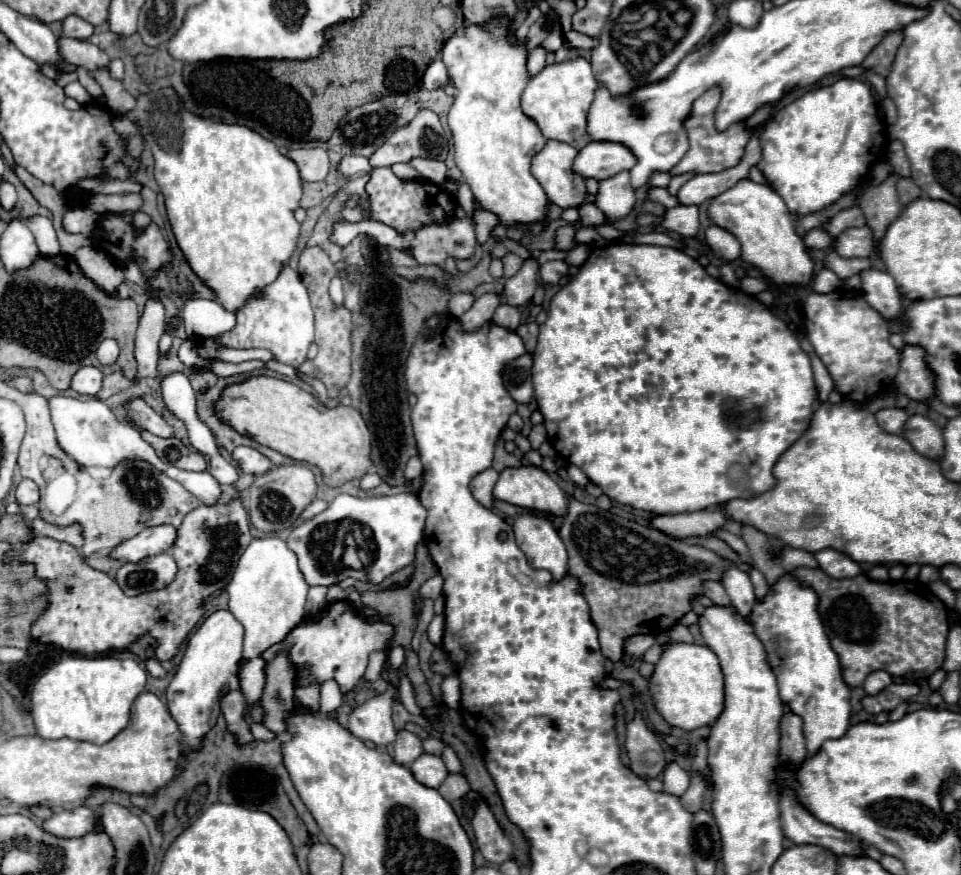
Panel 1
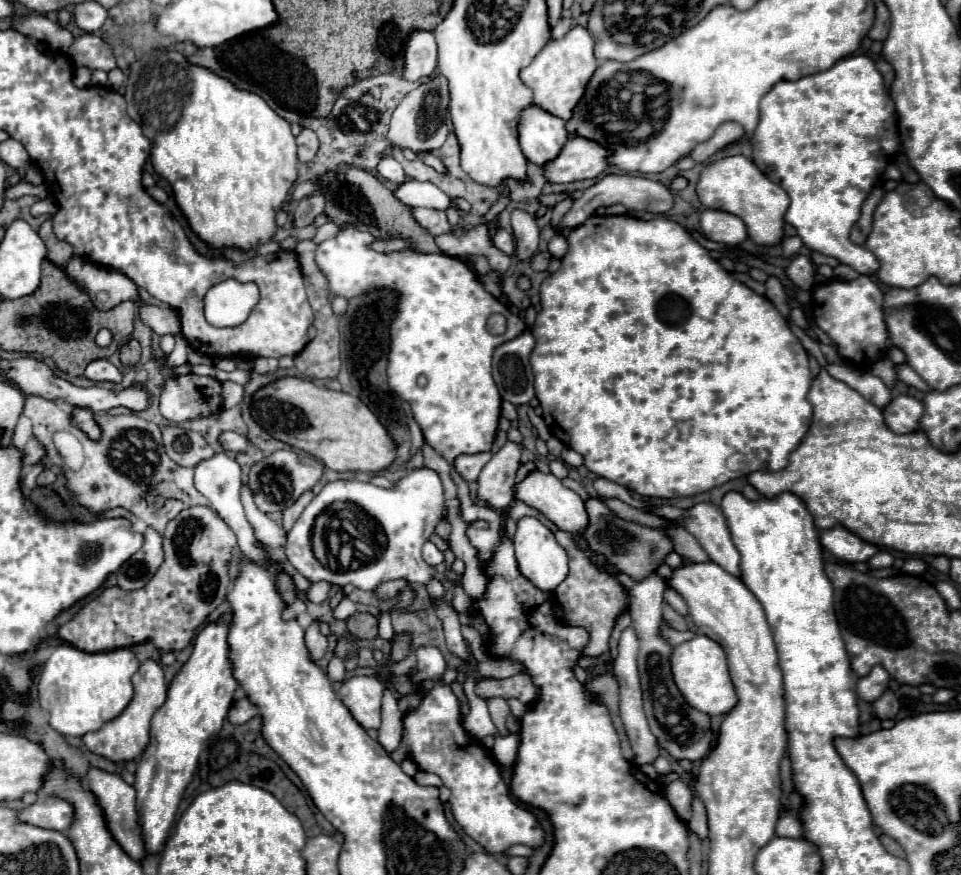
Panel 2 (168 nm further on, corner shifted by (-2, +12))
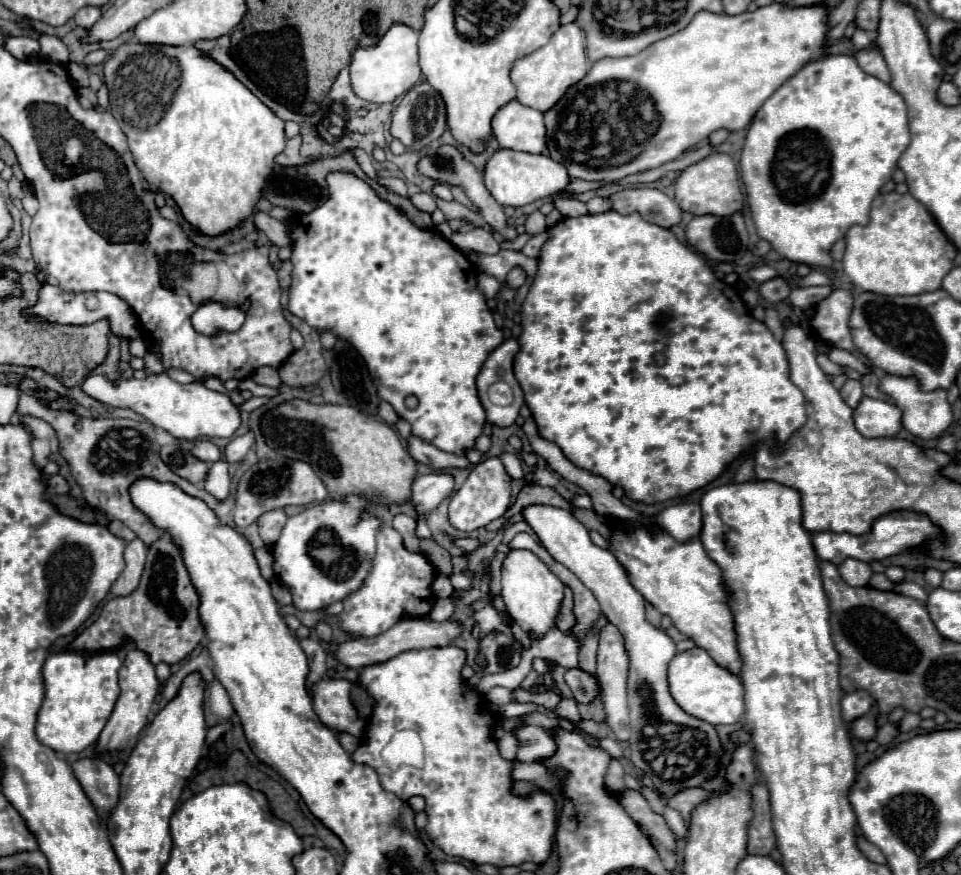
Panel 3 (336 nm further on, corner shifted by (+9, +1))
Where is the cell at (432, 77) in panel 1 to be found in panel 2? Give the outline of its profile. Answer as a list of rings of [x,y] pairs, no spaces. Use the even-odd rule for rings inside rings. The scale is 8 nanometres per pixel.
[[[412,32],[406,48],[406,64],[402,76],[406,80],[420,80],[432,76],[438,66],[438,46],[432,32]]]

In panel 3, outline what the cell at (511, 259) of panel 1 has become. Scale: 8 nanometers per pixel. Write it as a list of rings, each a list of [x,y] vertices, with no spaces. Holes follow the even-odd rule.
[[[473,229],[469,233],[453,233],[449,241],[461,251],[477,251],[485,255],[495,255],[499,251],[499,243],[485,229]]]

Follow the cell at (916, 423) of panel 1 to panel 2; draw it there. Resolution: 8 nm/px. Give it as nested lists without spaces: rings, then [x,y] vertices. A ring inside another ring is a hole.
[[[900,394],[884,408],[884,420],[896,434],[908,434],[920,428],[922,402],[914,396]]]

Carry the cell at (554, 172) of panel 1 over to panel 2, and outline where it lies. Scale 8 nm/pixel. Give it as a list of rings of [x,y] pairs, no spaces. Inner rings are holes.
[[[532,104],[520,114],[520,148],[524,156],[536,166],[546,166],[558,158],[570,134],[566,122],[540,106]]]

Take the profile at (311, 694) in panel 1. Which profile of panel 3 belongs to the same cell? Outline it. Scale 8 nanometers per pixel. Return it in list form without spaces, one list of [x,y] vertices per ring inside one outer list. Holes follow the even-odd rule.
[[[261,547],[261,549],[255,549],[255,559],[261,567],[261,575],[271,581],[273,579],[273,555],[267,547]]]

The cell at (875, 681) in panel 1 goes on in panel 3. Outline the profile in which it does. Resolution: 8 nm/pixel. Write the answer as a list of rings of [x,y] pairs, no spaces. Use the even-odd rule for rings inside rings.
[[[853,691],[853,693],[847,693],[841,701],[841,715],[843,715],[843,721],[845,723],[851,723],[859,717],[863,717],[873,705],[873,699],[867,691]]]

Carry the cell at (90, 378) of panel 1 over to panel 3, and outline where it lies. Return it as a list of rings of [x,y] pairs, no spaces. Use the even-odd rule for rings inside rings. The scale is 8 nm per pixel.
[[[167,373],[159,375],[149,375],[145,379],[117,379],[117,381],[107,381],[101,375],[89,375],[81,389],[111,407],[125,407],[133,409],[141,417],[149,419],[155,427],[169,431],[177,439],[199,439],[199,437],[233,437],[235,431],[241,425],[241,413],[237,405],[229,399],[225,393],[217,393],[207,389],[203,383],[187,383],[181,385],[173,381]]]

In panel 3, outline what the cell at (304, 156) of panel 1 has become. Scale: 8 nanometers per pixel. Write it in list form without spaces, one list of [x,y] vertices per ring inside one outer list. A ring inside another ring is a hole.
[[[299,135],[287,139],[285,151],[279,153],[279,157],[275,157],[275,163],[277,163],[277,165],[283,165],[283,167],[295,167],[295,165],[301,165],[299,147],[301,147],[301,137],[299,137]]]

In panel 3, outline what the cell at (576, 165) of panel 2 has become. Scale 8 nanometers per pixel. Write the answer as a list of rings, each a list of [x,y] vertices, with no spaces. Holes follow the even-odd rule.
[[[513,149],[495,151],[489,157],[489,161],[485,163],[483,177],[485,177],[485,185],[491,191],[491,195],[495,197],[495,201],[499,205],[511,205],[511,207],[521,207],[521,205],[533,203],[537,199],[551,197],[557,191],[563,191],[565,185],[569,183],[565,165],[559,165],[549,155],[533,155],[533,153],[513,151]]]

